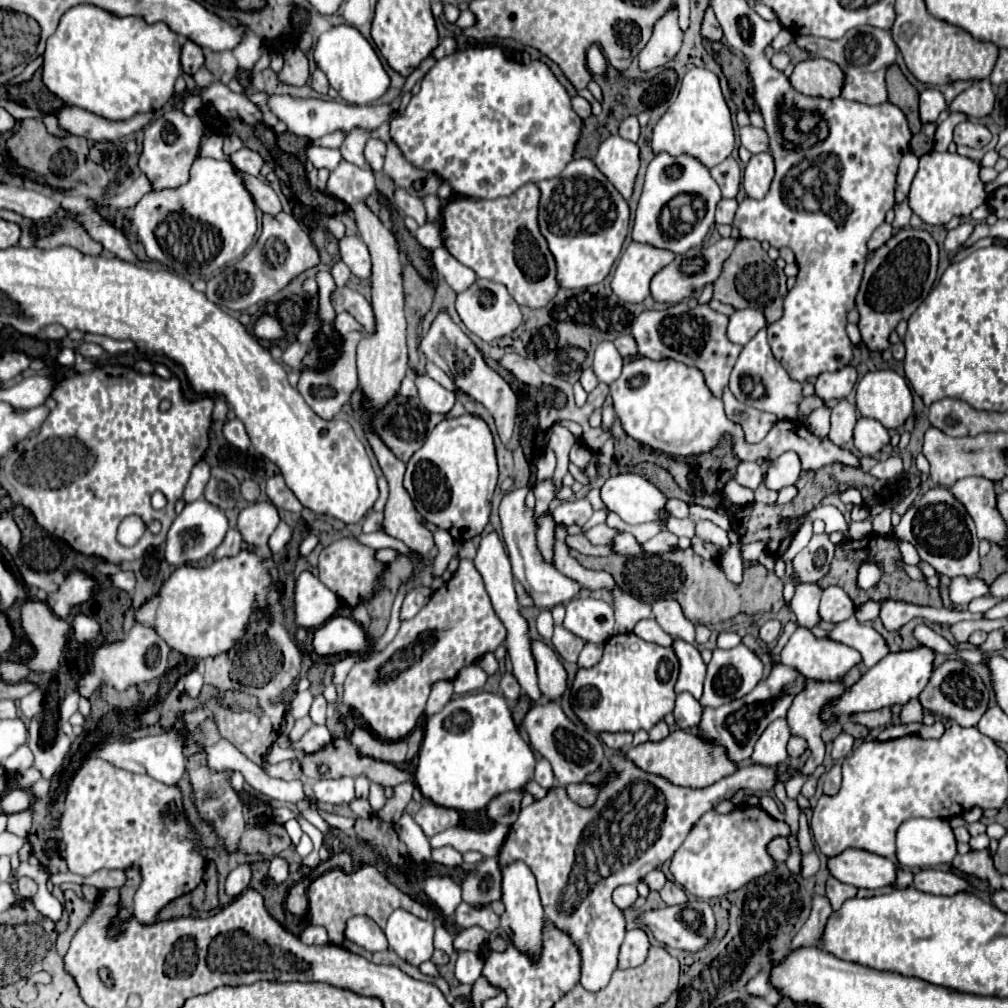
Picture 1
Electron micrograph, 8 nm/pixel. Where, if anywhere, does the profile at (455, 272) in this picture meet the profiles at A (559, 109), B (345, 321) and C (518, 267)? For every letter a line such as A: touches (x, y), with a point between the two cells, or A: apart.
A: apart
B: apart
C: touches (459, 261)

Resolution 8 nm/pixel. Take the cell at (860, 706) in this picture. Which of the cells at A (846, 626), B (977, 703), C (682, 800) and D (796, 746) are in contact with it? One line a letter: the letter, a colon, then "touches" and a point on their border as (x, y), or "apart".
A: touches (876, 662)
B: touches (926, 684)
C: touches (835, 697)
D: apart

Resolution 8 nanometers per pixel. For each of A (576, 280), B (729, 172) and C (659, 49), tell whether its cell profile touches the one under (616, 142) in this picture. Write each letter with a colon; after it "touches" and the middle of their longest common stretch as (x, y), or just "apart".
A: touches (608, 180)
B: apart
C: apart

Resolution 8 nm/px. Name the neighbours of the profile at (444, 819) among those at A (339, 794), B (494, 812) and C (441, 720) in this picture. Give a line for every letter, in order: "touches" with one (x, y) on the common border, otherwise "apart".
A: apart
B: apart
C: touches (443, 806)

